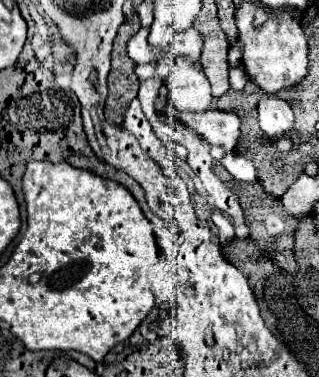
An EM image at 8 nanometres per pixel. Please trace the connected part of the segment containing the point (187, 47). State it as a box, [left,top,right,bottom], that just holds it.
[174,27,202,63]

